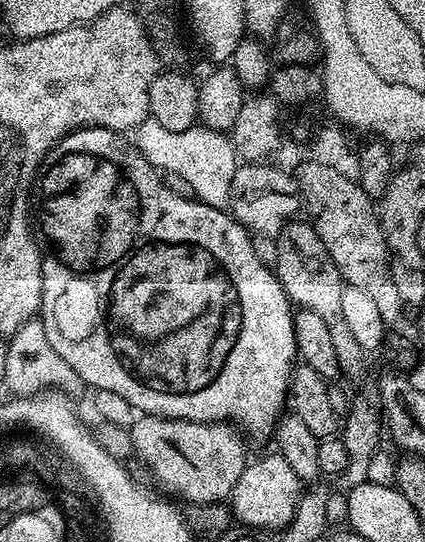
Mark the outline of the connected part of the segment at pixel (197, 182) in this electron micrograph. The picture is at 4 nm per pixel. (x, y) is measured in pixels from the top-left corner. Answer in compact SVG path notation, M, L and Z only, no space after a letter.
M150 117L135 128L136 135L135 146L143 153L143 157L147 157L151 166L166 176L178 175L190 187L188 190L201 202L212 207L228 208L231 177L235 177L237 172L239 156L232 138L226 132L204 125L194 125L191 129L175 133Z

